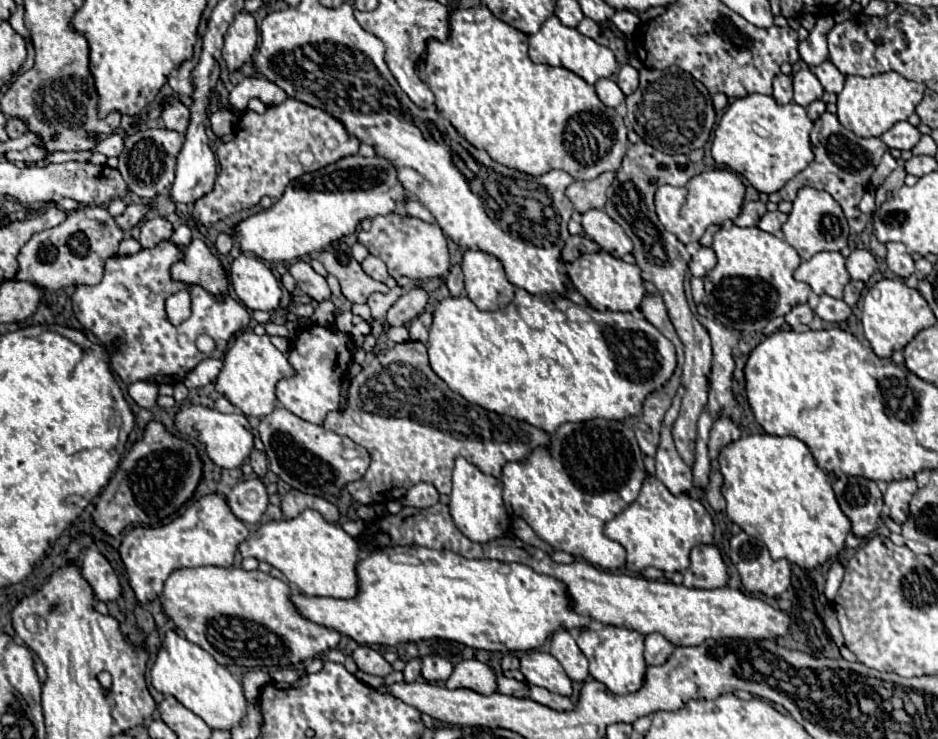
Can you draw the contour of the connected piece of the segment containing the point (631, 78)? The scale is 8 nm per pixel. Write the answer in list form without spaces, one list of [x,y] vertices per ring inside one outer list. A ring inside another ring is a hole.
[[[625,64],[617,74],[617,86],[623,90],[625,96],[631,94],[631,90],[635,90],[635,86],[639,86],[639,72],[631,64]]]

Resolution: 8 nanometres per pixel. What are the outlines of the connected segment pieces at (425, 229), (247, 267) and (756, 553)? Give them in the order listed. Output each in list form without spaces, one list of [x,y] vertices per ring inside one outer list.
[[[401,214],[379,216],[373,220],[369,232],[363,230],[359,232],[359,242],[369,250],[369,254],[381,258],[387,264],[389,274],[393,278],[409,276],[417,280],[429,280],[429,278],[445,276],[451,268],[443,230],[435,224],[427,224],[413,216],[401,216]]]
[[[241,254],[233,260],[229,276],[235,294],[247,308],[273,312],[279,306],[279,280],[261,258]]]
[[[739,532],[731,538],[731,562],[735,564],[743,586],[749,592],[779,596],[791,584],[791,566],[787,560],[771,560],[761,540]]]

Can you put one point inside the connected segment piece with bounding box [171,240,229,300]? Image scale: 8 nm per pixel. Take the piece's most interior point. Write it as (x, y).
(200, 266)

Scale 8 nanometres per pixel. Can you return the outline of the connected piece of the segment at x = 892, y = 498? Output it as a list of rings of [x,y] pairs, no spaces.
[[[903,478],[903,480],[893,480],[887,486],[887,492],[883,494],[885,504],[891,510],[891,518],[895,522],[905,522],[907,512],[909,512],[909,500],[917,492],[917,482],[913,478]]]

